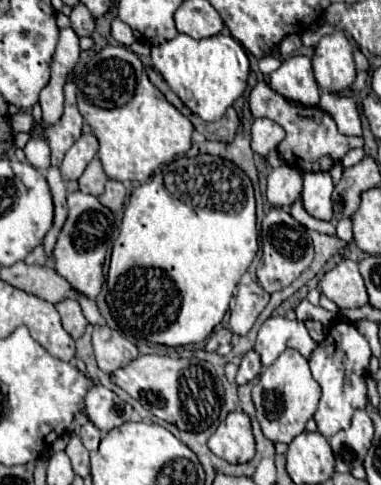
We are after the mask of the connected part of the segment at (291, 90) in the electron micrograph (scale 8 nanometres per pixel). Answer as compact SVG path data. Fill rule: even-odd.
M297 55L283 61L281 67L269 75L269 87L285 99L293 99L309 107L319 105L319 85L313 77L309 57Z

